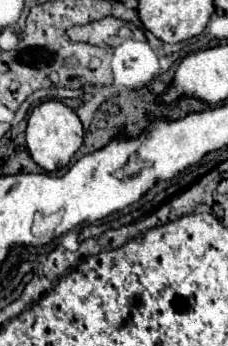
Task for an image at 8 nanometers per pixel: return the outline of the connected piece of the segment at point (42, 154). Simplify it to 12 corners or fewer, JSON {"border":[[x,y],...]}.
{"border":[[45,100],[27,120],[27,148],[47,172],[83,142],[75,110]]}

